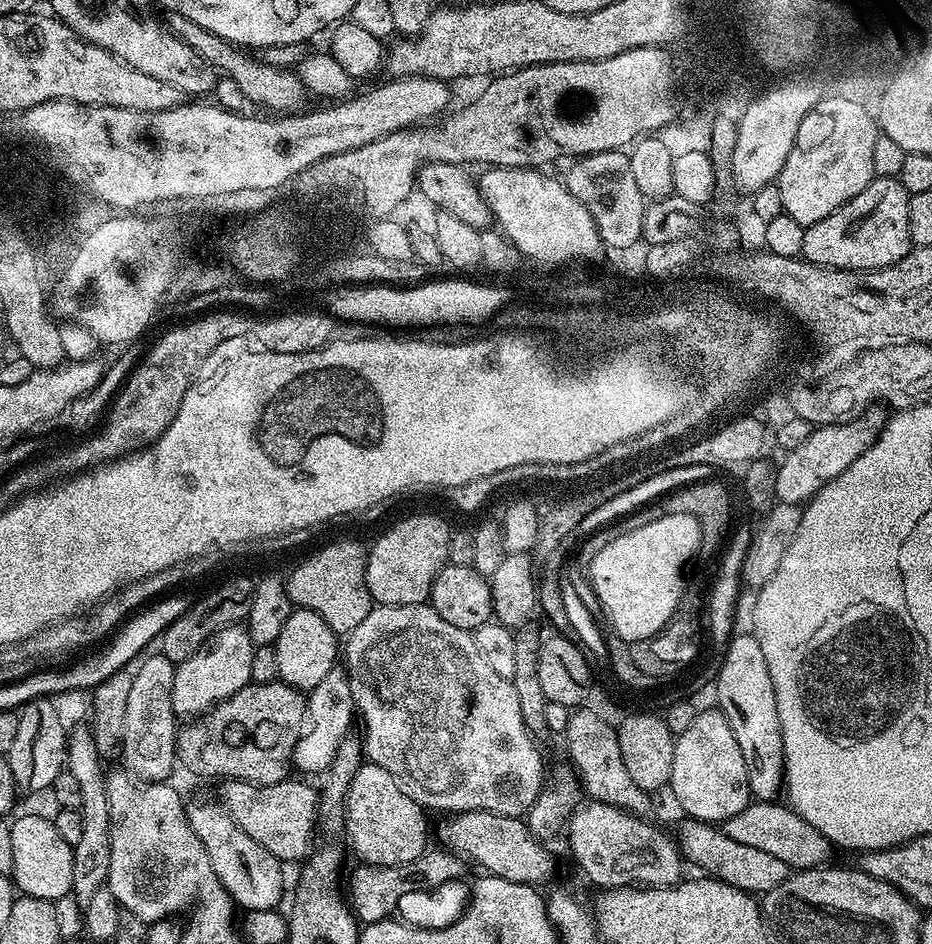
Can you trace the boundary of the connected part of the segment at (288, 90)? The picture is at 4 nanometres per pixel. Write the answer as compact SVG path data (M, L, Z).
M177 12L171 13L167 17L166 27L179 40L186 42L186 46L190 46L190 50L194 50L194 54L198 54L204 59L209 69L219 70L225 77L233 79L244 93L245 98L248 99L249 105L256 106L257 104L260 108L269 108L272 111L269 113L272 114L292 114L299 109L296 107L303 102L304 96L306 97L304 84L295 71L287 68L275 68L257 57L255 60L252 57L255 55L241 50L228 40L223 40L202 30L202 26L198 26L198 22L190 22L190 18Z

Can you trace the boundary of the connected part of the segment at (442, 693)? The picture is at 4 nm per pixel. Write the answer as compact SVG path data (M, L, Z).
M431 603L423 604L376 604L350 630L342 640L342 664L348 673L350 690L355 704L354 712L364 723L362 747L364 755L371 763L380 764L391 776L395 776L408 795L415 798L417 804L425 809L437 808L443 814L457 812L493 812L503 816L523 817L539 796L540 789L546 780L544 776L544 760L540 757L537 741L526 730L526 722L522 722L522 710L518 707L518 694L514 690L511 679L494 674L490 662L482 658L482 650L478 650L475 635L469 629L450 626L446 618L442 618L432 609Z

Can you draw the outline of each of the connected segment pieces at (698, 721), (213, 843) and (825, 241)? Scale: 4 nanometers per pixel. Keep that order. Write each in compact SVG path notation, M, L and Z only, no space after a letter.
M711 707L705 712L704 709L697 711L694 722L690 722L687 730L682 730L682 734L675 737L670 792L676 795L685 817L693 820L723 822L734 818L734 814L739 814L741 810L746 810L746 806L750 803L750 793L746 778L746 762L742 762L742 750L738 750L734 730L730 730L730 722L720 713L719 707Z
M196 800L187 805L188 821L198 834L202 846L206 846L206 854L210 858L210 866L222 882L222 886L232 896L233 905L241 909L257 912L270 910L279 905L280 895L284 892L284 872L282 862L270 850L258 846L250 834L246 834L236 825L227 807L219 803L211 804L208 800Z
M876 176L850 202L838 206L830 218L807 225L800 256L818 266L869 272L898 262L914 245L908 221L909 192L899 178Z

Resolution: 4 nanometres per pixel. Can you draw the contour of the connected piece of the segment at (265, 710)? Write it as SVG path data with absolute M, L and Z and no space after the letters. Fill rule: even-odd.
M283 682L248 683L203 716L195 717L176 733L179 763L200 776L224 776L225 781L241 780L251 784L273 784L289 779L293 767L292 751L306 724L306 696L298 688Z

